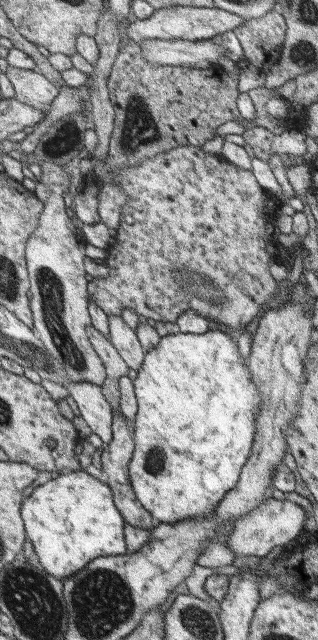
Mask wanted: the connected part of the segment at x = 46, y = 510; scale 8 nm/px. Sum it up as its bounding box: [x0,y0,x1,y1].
[21,470,130,578]

